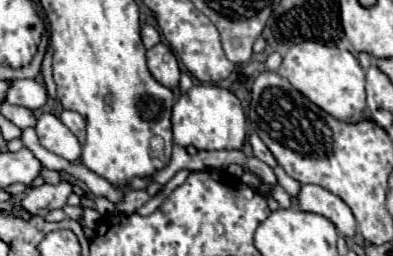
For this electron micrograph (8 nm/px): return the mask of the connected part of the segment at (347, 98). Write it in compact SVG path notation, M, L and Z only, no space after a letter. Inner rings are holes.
M304 41L288 49L278 73L286 77L292 83L292 87L296 87L304 97L308 97L332 117L346 123L370 119L370 109L366 105L364 93L364 69L350 51L340 51L336 45Z

